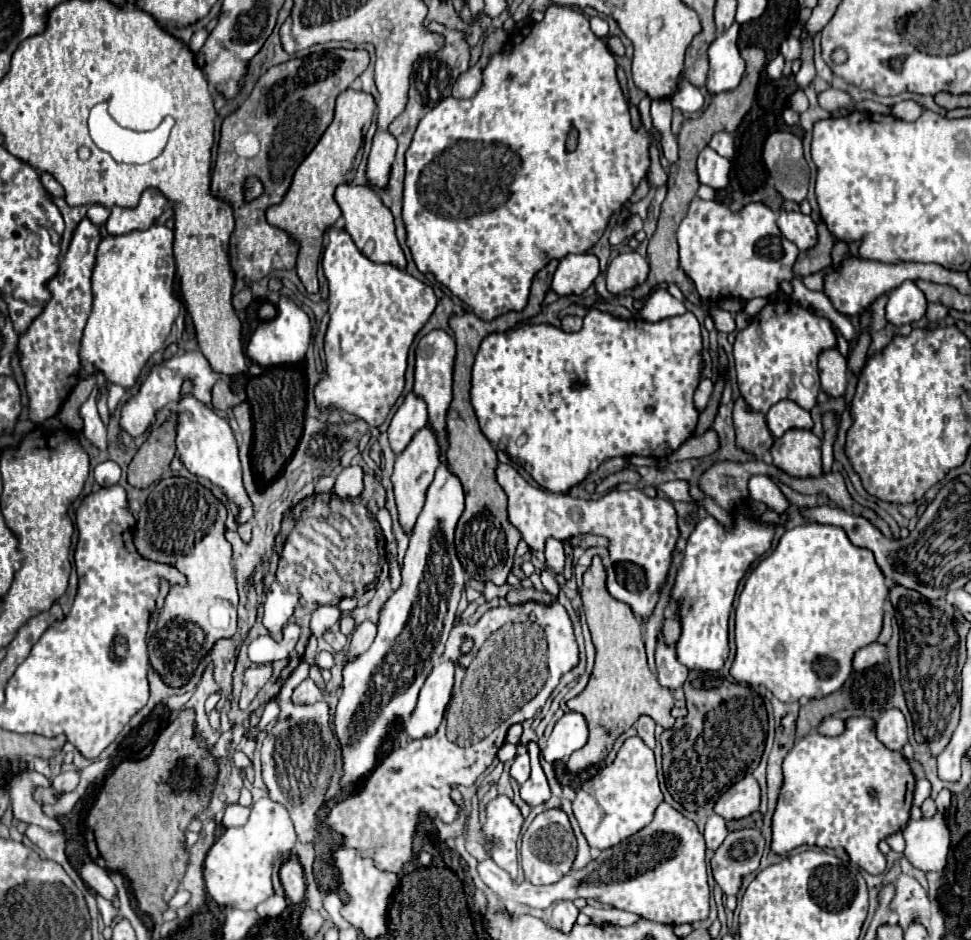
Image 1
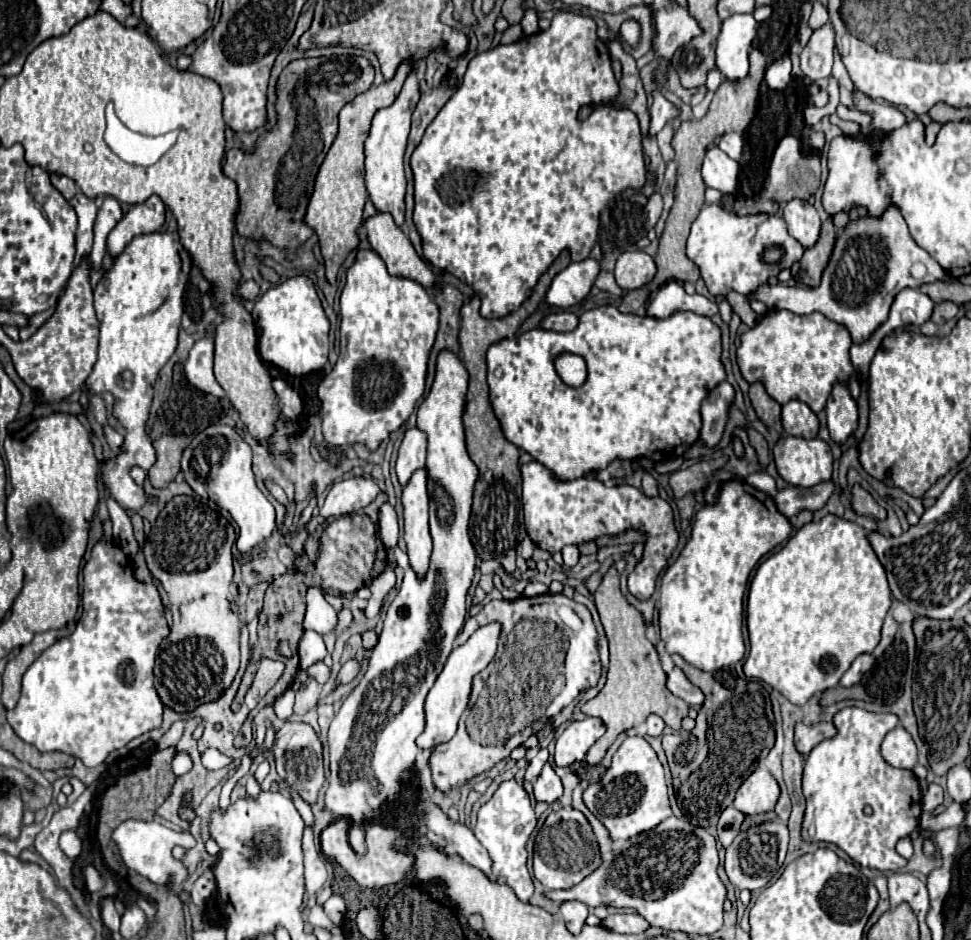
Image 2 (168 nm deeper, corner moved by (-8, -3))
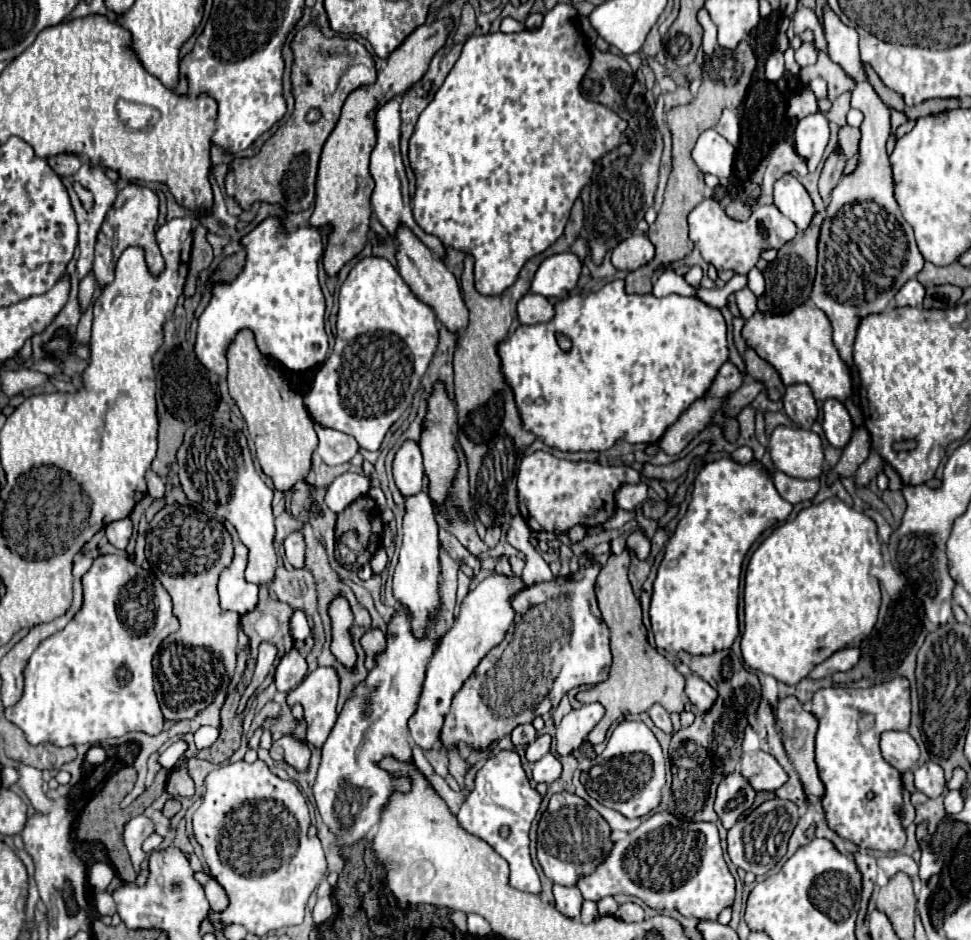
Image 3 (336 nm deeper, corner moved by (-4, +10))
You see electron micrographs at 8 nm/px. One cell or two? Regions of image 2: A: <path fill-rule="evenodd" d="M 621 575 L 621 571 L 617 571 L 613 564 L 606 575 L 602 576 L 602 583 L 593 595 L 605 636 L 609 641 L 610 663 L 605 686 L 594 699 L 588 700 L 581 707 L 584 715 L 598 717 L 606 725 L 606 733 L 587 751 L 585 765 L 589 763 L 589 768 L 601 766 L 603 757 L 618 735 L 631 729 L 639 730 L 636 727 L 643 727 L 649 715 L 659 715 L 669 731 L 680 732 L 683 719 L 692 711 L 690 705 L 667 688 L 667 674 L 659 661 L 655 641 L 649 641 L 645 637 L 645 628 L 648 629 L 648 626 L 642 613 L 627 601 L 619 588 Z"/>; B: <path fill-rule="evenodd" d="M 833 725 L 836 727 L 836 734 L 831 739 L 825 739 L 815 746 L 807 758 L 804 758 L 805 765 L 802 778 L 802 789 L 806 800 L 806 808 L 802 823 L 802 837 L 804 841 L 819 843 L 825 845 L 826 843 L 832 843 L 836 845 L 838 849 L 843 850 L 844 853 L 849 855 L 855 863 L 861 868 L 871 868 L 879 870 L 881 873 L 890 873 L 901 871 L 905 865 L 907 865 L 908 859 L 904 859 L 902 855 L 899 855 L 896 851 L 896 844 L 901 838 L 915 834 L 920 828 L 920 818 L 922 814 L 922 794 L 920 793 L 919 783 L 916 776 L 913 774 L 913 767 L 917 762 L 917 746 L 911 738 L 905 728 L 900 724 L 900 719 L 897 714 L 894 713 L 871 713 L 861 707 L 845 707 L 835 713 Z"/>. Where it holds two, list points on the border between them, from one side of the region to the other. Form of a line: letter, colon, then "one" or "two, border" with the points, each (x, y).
A: one
B: two, border (899, 724), (881, 740), (880, 755), (892, 766), (910, 770)

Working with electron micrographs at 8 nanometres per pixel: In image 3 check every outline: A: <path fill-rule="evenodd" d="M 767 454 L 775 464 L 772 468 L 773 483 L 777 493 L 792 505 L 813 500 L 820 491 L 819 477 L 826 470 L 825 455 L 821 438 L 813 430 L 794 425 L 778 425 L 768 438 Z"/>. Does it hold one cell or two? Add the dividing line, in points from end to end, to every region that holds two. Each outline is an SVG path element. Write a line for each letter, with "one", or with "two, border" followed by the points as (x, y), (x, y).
A: two, border (773, 470), (778, 469), (792, 477), (804, 479), (816, 477), (818, 479)

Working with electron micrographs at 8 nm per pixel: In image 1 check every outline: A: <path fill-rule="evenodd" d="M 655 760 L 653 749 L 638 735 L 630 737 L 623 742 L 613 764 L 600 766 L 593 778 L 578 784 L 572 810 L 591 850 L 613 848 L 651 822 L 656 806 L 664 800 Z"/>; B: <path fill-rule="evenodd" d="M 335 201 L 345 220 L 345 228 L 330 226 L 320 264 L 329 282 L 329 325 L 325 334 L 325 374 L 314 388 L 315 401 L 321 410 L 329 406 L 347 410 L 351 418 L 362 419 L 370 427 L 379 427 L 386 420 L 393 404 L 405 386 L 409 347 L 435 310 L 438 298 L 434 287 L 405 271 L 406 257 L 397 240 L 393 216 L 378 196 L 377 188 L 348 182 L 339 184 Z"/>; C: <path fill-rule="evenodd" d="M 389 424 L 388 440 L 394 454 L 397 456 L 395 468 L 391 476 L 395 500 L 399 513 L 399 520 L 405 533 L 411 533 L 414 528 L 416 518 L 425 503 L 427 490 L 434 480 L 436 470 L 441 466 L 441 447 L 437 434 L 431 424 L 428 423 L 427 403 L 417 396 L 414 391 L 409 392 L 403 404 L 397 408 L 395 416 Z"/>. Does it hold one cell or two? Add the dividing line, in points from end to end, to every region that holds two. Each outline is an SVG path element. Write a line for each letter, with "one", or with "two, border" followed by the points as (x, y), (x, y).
A: one
B: two, border (345, 228), (352, 242), (365, 255), (374, 261), (392, 263), (404, 269)
C: two, border (427, 423), (410, 438), (405, 447), (396, 455)

